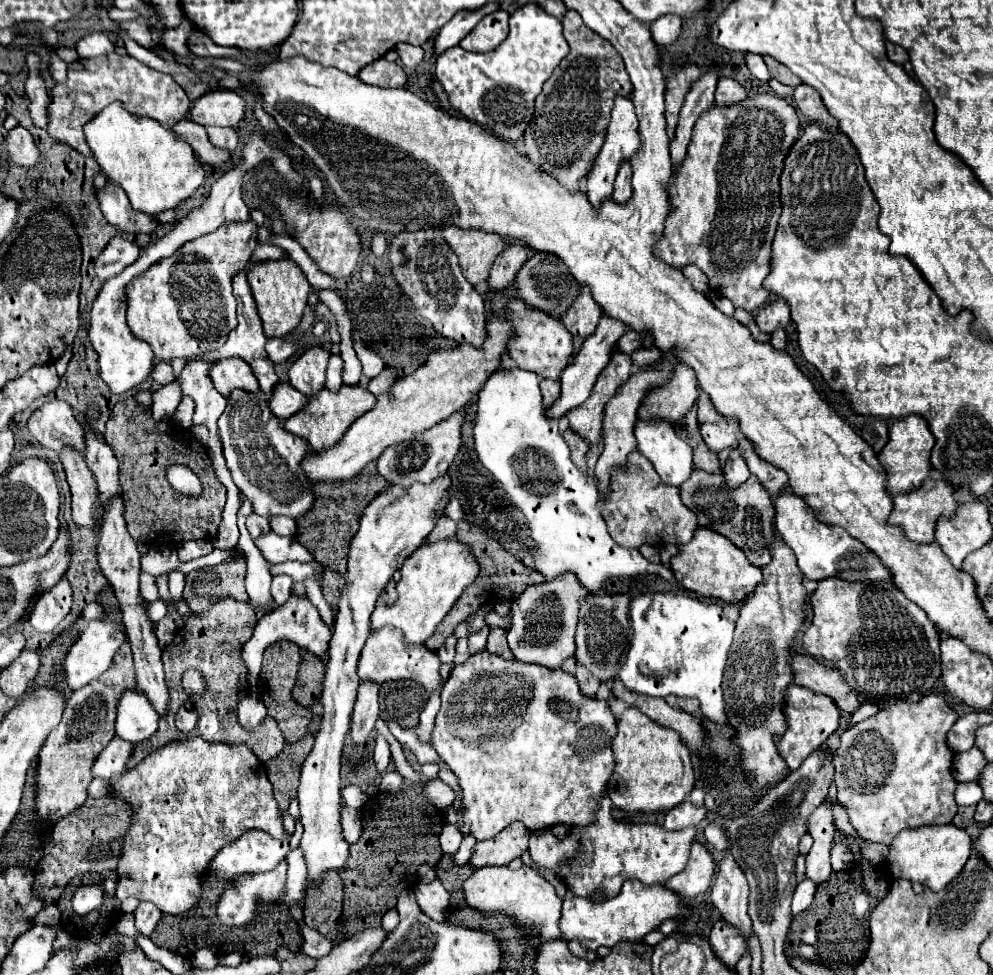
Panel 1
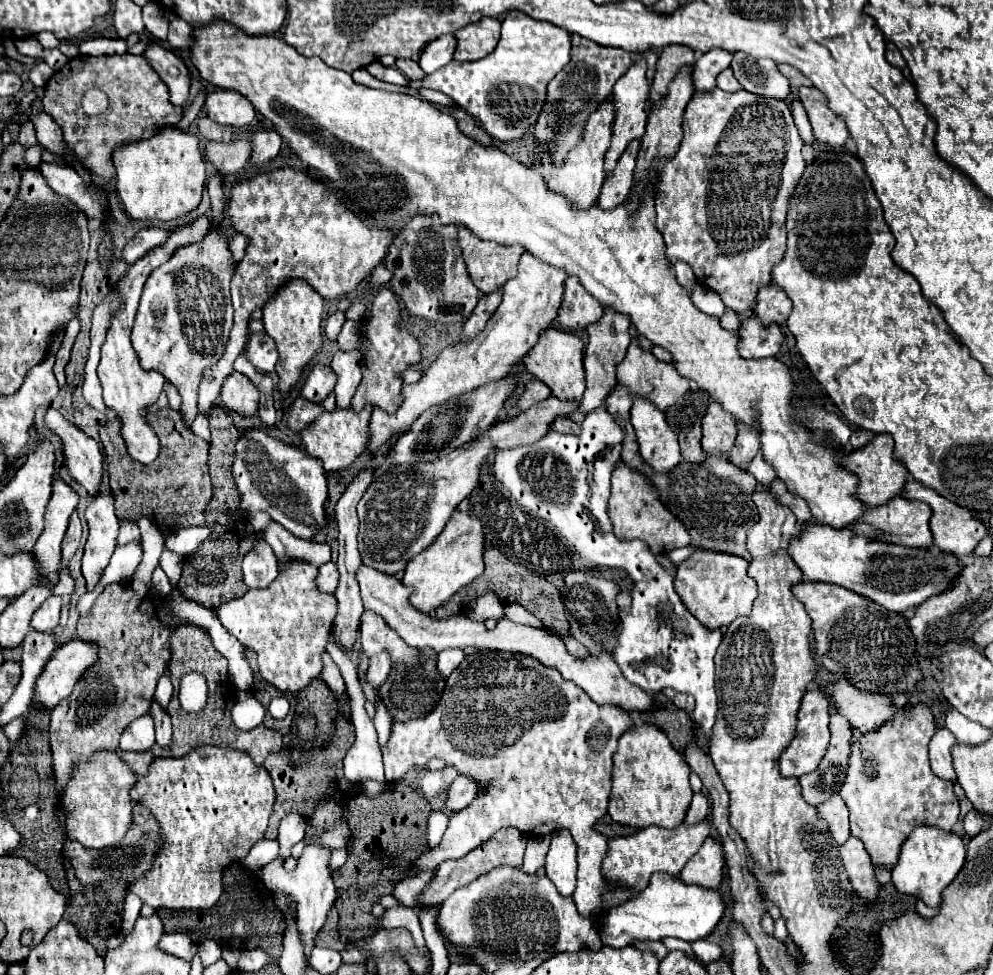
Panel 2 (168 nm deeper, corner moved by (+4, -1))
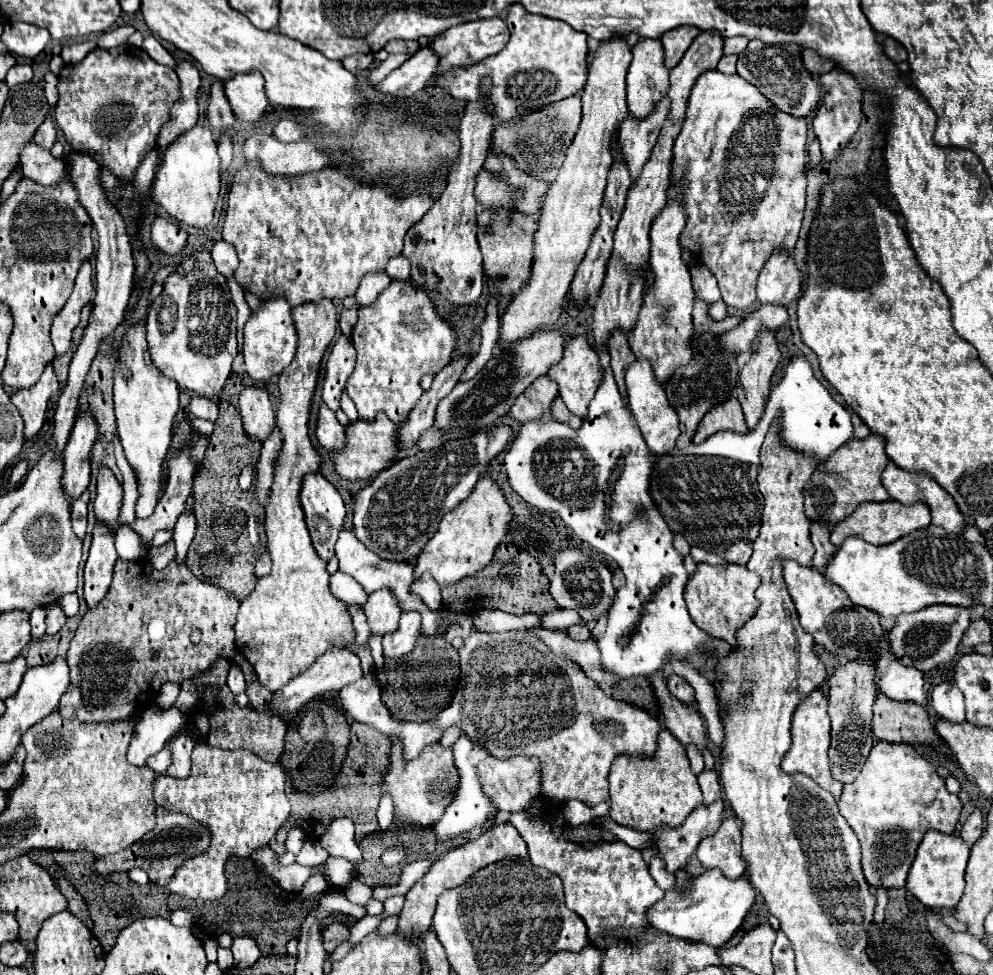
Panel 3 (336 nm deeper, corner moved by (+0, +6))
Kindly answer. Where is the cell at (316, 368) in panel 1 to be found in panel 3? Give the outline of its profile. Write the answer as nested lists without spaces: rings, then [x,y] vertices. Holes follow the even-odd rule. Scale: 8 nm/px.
[[[342,334],[330,350],[324,384],[322,384],[322,400],[330,410],[340,408],[340,394],[354,370],[354,364],[356,364],[356,352],[354,352],[352,340],[350,336]]]

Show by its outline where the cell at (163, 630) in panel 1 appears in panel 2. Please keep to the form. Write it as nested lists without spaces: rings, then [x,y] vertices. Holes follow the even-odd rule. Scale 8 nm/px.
[[[164,673],[158,681],[158,687],[156,687],[156,693],[154,693],[154,701],[162,707],[162,709],[168,709],[168,703],[172,699],[172,693],[174,693],[174,687],[170,683],[170,677],[168,673]]]

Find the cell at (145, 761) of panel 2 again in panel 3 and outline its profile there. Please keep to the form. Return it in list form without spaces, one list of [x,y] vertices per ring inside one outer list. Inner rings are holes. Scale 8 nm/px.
[[[162,748],[158,754],[154,754],[150,758],[150,768],[156,772],[156,774],[166,774],[166,768],[170,766],[170,754],[168,754],[168,748]]]

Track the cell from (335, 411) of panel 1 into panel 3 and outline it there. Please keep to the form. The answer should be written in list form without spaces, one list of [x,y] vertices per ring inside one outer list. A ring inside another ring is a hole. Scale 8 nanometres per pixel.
[[[380,412],[376,416],[376,420],[356,420],[344,426],[344,434],[346,434],[346,446],[340,450],[332,450],[332,464],[336,468],[336,472],[342,478],[348,480],[370,480],[374,478],[380,470],[388,468],[392,464],[392,460],[396,458],[396,438],[394,438],[394,430],[396,424],[384,414]]]

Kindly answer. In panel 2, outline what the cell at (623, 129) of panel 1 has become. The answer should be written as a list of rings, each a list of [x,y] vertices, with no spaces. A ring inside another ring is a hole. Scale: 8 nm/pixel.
[[[636,61],[630,65],[630,69],[624,73],[624,77],[620,77],[614,85],[614,97],[616,97],[616,121],[612,125],[612,143],[610,149],[606,153],[606,161],[604,161],[604,169],[612,171],[614,165],[618,163],[622,151],[628,147],[630,141],[640,139],[644,135],[646,129],[646,117],[648,117],[648,97],[650,97],[650,83],[646,79],[646,65],[644,61]]]

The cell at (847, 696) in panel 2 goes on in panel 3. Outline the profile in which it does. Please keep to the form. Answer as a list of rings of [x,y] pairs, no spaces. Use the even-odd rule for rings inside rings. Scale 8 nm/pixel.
[[[880,690],[876,694],[872,734],[886,742],[924,742],[936,744],[938,734],[934,732],[928,712],[916,702],[894,702]]]

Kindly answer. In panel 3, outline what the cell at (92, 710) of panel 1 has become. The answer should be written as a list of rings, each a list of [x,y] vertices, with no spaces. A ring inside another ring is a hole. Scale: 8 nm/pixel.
[[[146,558],[140,562],[118,560],[108,594],[98,606],[90,608],[84,614],[76,636],[70,642],[66,656],[70,666],[70,686],[60,700],[58,714],[62,718],[78,718],[84,722],[118,722],[146,710],[154,704],[164,682],[180,684],[210,668],[218,656],[232,658],[236,652],[232,626],[236,622],[238,606],[240,602],[230,592],[198,580],[186,566],[180,566],[176,562],[164,570],[154,570]],[[152,618],[162,618],[166,622],[166,636],[158,642],[154,642],[148,634]],[[194,630],[200,630],[202,634],[198,644],[190,640]]]

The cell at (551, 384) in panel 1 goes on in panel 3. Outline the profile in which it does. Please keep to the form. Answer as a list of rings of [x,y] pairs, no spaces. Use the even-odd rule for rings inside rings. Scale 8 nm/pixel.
[[[540,376],[516,398],[514,406],[510,408],[510,416],[520,422],[534,420],[542,412],[550,410],[550,404],[556,396],[558,396],[558,386],[548,376]]]

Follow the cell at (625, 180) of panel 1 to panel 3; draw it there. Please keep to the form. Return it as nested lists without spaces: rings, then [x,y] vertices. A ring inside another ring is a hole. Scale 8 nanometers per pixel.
[[[662,98],[650,116],[646,116],[644,120],[634,120],[632,116],[628,116],[626,122],[620,126],[618,150],[622,154],[624,164],[628,166],[632,180],[640,176],[644,162],[650,158],[652,144],[658,138],[666,114],[668,114],[668,98]]]

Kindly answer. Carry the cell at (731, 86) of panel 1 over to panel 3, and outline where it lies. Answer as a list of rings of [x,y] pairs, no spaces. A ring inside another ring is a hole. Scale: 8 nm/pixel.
[[[722,56],[718,62],[718,70],[722,74],[736,74],[736,56]]]

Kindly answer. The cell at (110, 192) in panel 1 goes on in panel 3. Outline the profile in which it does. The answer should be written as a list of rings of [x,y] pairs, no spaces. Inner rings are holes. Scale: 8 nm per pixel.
[[[32,142],[24,146],[24,152],[20,152],[20,166],[26,178],[32,178],[44,186],[52,186],[66,178],[64,162]]]

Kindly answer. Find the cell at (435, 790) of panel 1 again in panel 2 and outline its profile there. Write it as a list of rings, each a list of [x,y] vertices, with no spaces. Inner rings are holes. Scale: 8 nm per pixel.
[[[458,775],[456,781],[454,781],[452,787],[450,787],[446,805],[448,805],[448,809],[452,809],[452,811],[466,809],[466,807],[476,799],[478,793],[480,793],[480,785],[476,783],[476,779]]]

